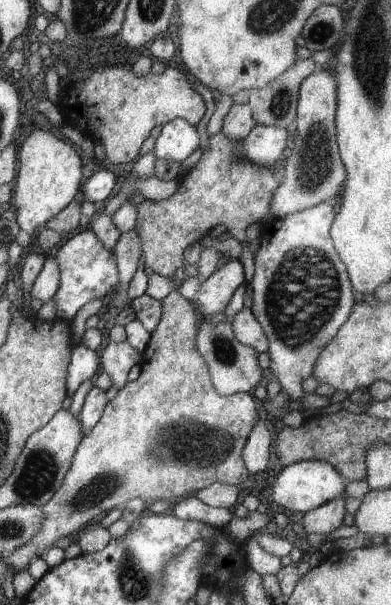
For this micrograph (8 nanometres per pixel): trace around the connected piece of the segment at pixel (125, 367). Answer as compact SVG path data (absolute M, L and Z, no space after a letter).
M109 341L99 357L99 365L111 378L112 386L122 388L127 381L127 372L132 365L138 364L141 354L130 347L126 341L115 343Z

